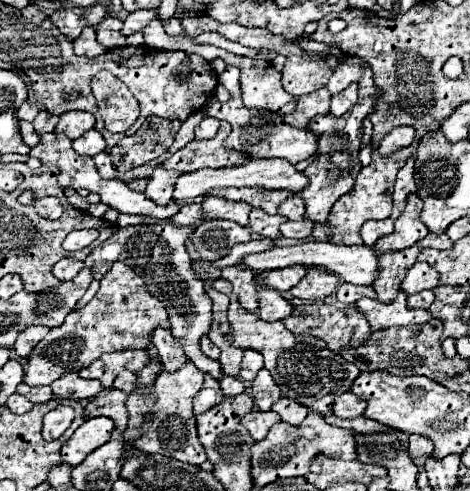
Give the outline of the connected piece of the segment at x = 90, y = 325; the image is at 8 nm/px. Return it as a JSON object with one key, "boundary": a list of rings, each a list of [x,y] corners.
{"boundary":[[[114,263],[100,279],[100,289],[94,299],[86,307],[69,313],[61,326],[50,329],[48,335],[30,351],[22,381],[26,385],[50,385],[64,373],[80,371],[104,353],[146,349],[152,329],[166,321],[166,305],[146,291],[146,285],[130,267]]]}

